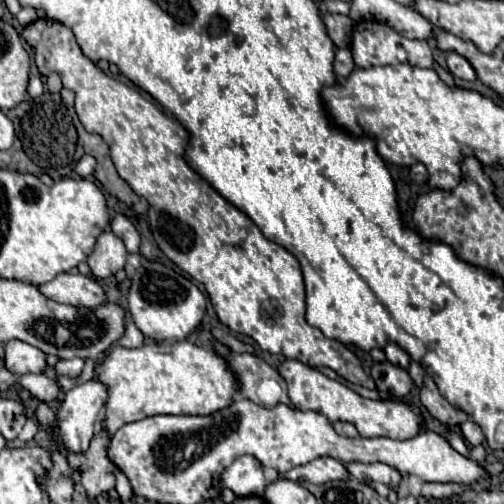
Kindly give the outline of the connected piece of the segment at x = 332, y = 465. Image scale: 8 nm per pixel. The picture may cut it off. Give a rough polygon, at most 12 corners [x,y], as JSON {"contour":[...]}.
{"contour":[[329,456],[295,466],[295,482],[325,484],[347,478],[345,466]]}

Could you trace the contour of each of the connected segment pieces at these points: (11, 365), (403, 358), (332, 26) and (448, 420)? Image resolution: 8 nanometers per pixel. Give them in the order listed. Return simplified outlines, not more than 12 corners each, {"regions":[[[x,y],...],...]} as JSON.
{"regions":[[[11,340],[5,368],[15,376],[41,374],[47,356],[39,348]],[[395,342],[385,346],[385,356],[397,366],[409,368],[409,354]],[[327,14],[323,22],[337,48],[351,42],[351,20],[341,14]],[[431,376],[423,378],[421,404],[445,426],[461,426],[467,414],[451,406]]]}

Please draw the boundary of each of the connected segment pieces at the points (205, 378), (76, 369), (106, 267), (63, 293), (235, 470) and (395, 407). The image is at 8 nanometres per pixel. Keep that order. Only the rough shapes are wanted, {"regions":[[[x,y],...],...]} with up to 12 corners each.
{"regions":[[[187,340],[115,346],[95,366],[103,430],[213,414],[235,382]],[[81,358],[57,360],[55,370],[63,376],[79,376]],[[111,230],[97,238],[87,264],[95,278],[125,266],[123,240]],[[57,274],[39,286],[49,300],[95,308],[103,288],[83,274]],[[237,458],[221,474],[221,486],[237,496],[263,496],[261,462]],[[283,360],[289,398],[359,436],[413,438],[417,408],[359,396],[299,362]]]}

